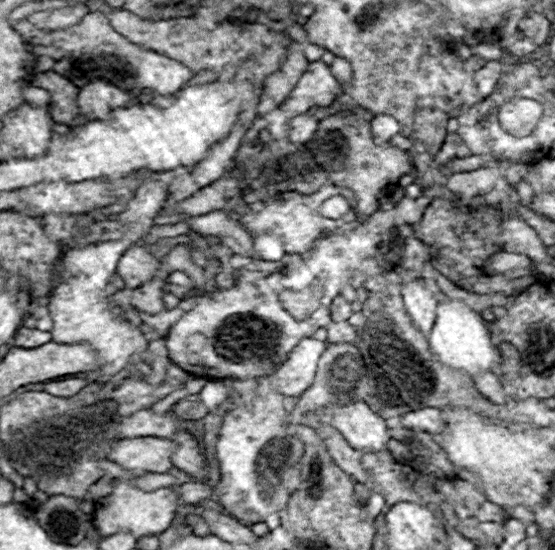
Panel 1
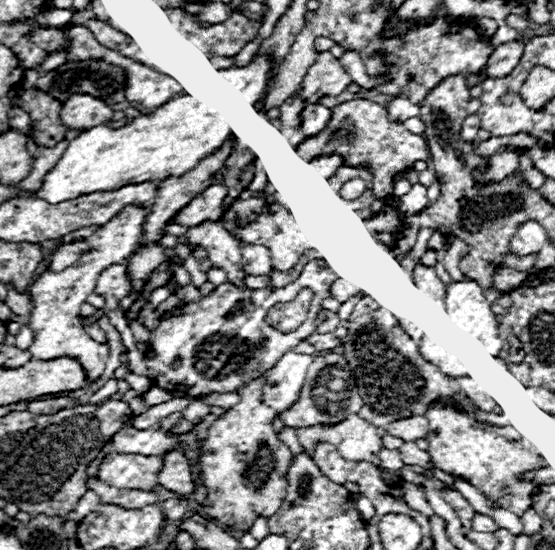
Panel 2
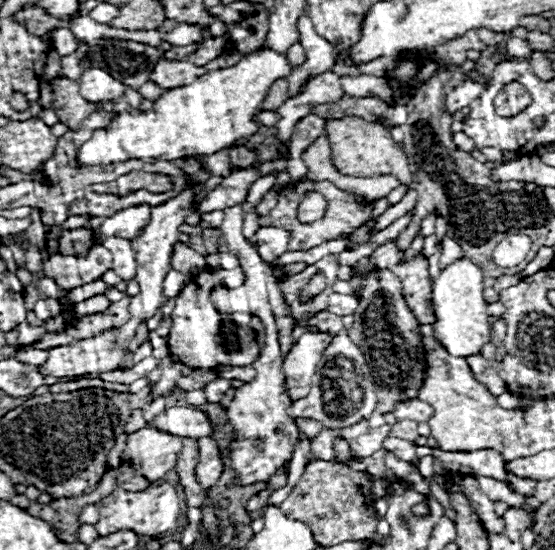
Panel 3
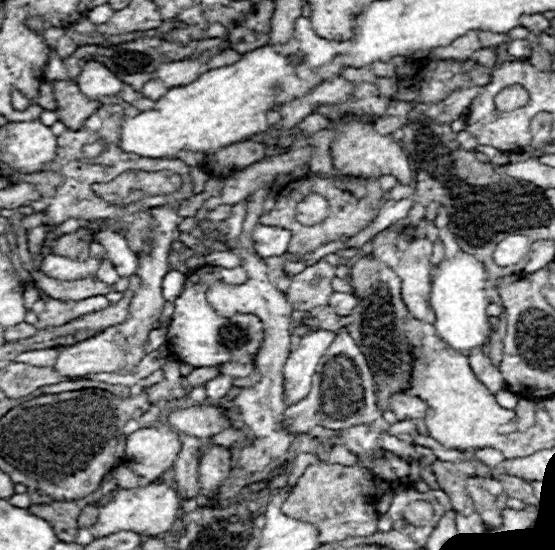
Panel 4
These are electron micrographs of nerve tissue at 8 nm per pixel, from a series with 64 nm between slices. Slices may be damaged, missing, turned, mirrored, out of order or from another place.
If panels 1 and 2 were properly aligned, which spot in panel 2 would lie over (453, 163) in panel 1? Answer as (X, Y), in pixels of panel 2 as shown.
(468, 148)

